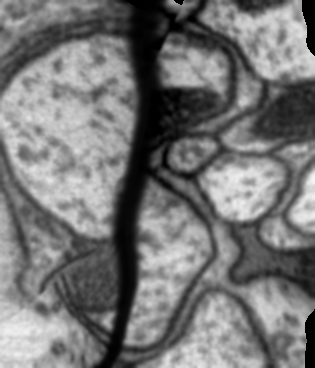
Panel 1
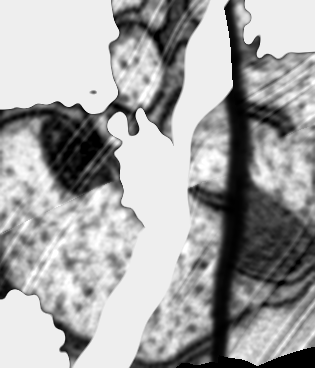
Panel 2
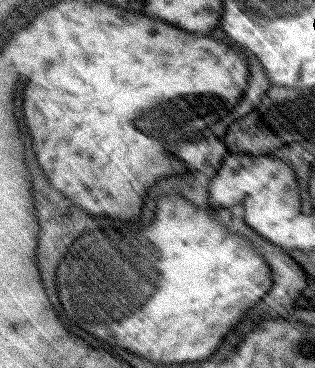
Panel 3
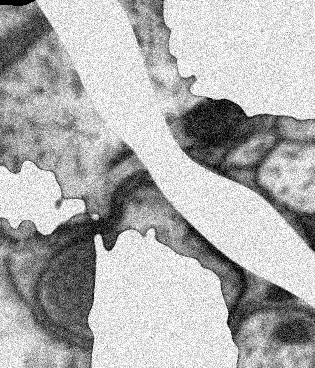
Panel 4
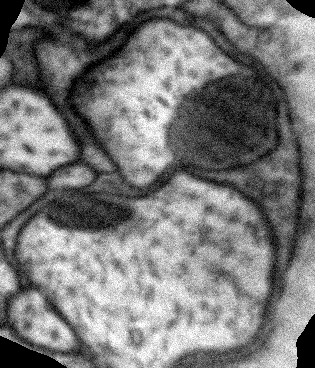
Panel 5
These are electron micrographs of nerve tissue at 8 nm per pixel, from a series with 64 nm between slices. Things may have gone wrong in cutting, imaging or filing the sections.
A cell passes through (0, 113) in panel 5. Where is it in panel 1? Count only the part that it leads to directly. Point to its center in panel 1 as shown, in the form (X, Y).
(245, 189)

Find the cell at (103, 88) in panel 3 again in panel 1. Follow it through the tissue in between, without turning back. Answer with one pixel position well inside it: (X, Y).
(124, 118)

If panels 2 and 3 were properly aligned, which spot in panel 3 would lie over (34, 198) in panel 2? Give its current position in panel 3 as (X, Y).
(156, 78)

